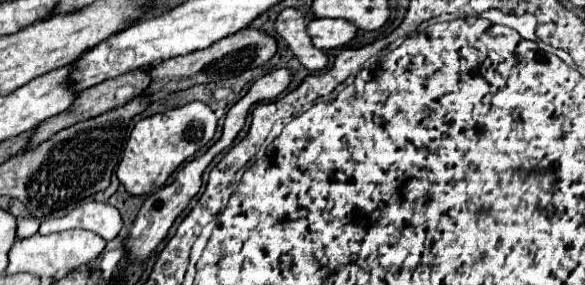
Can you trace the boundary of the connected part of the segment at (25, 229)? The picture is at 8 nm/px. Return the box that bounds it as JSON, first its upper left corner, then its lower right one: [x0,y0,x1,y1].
[17,217,39,239]

